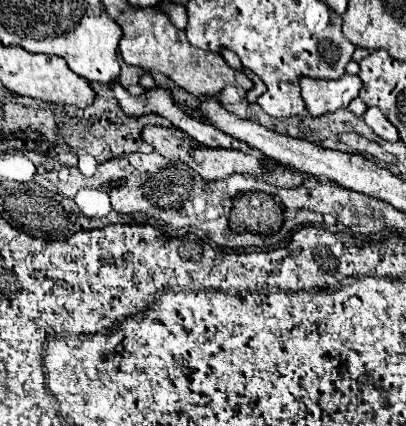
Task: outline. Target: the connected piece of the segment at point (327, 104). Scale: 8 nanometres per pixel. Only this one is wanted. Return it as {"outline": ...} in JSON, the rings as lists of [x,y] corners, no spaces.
{"outline":[[[344,74],[338,80],[312,80],[302,78],[302,98],[312,116],[322,116],[338,108],[348,108],[348,104],[358,96],[362,80],[358,76]]]}

